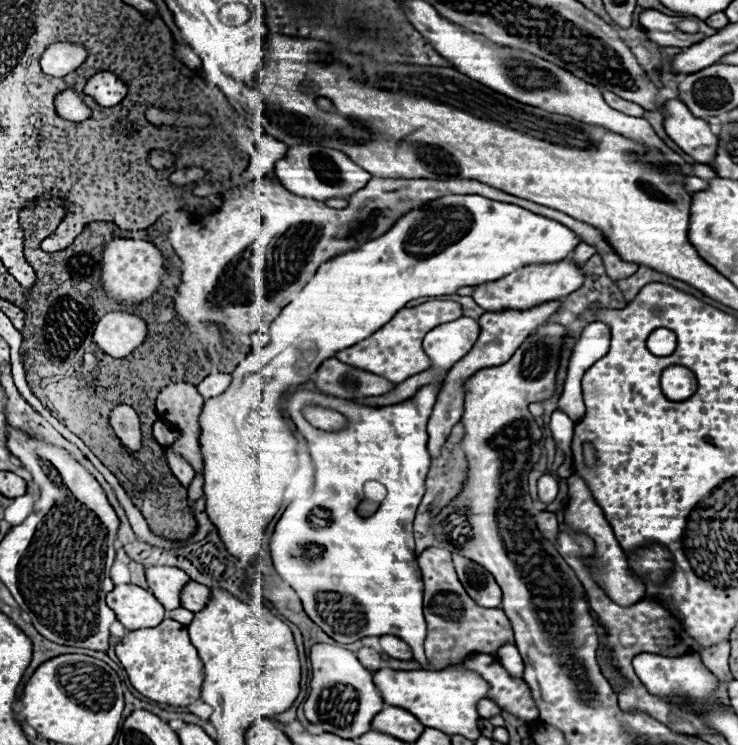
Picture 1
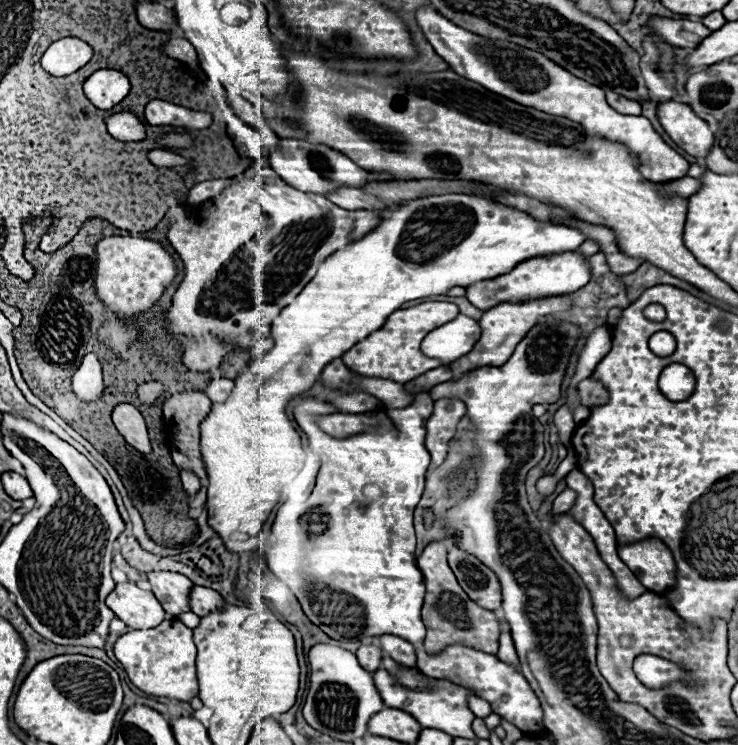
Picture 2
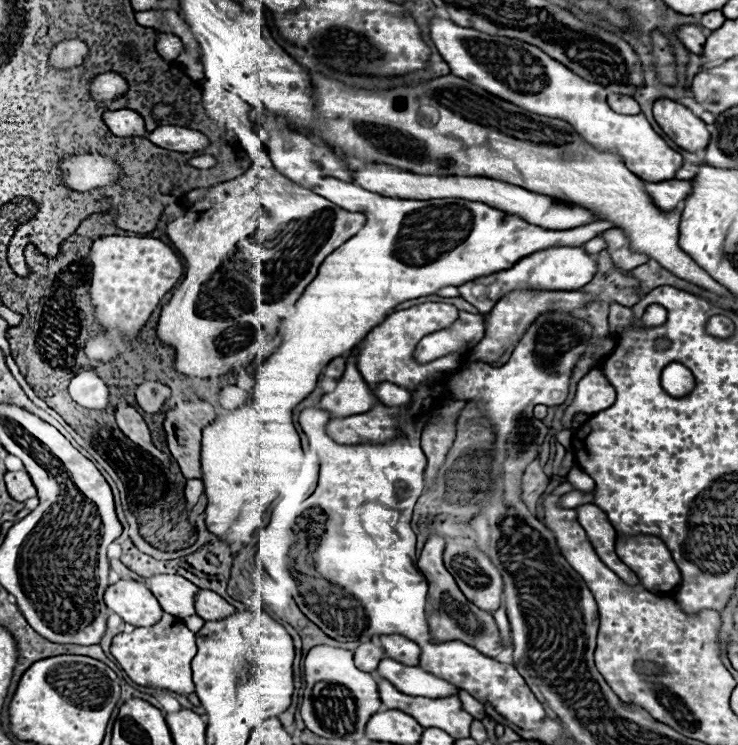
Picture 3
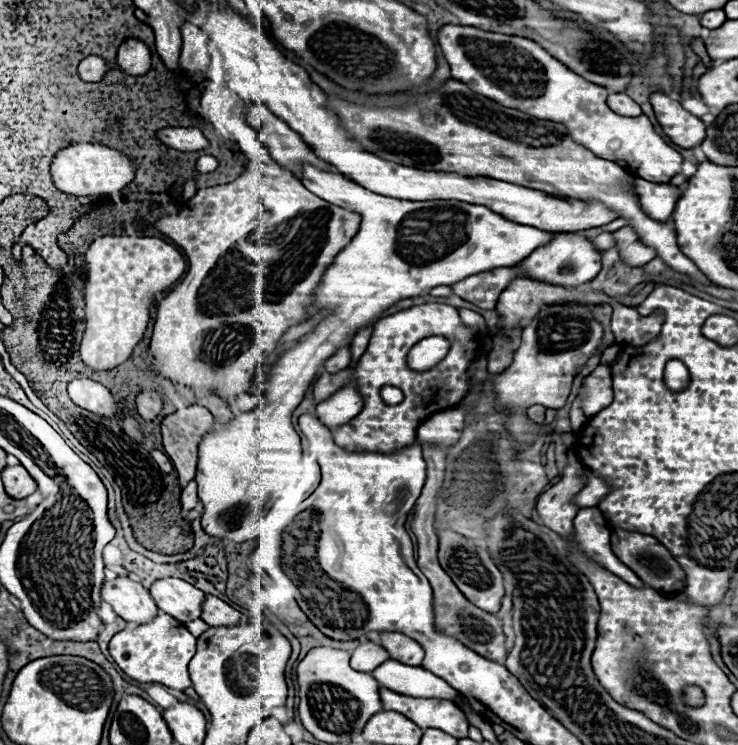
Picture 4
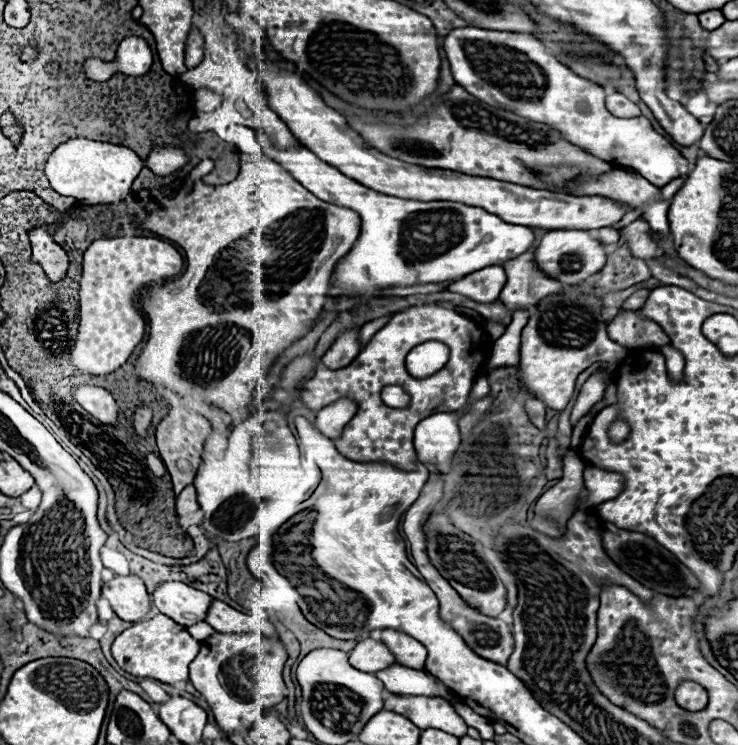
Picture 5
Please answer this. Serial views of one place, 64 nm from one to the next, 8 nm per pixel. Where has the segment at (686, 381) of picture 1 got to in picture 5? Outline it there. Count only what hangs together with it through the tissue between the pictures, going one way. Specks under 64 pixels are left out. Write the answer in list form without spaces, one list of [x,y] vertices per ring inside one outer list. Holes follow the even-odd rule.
[[[670,344],[666,346],[660,346],[660,352],[664,354],[666,358],[666,368],[668,368],[668,374],[676,380],[680,380],[680,374],[684,372],[684,356],[680,352],[676,352],[676,348],[672,348]]]

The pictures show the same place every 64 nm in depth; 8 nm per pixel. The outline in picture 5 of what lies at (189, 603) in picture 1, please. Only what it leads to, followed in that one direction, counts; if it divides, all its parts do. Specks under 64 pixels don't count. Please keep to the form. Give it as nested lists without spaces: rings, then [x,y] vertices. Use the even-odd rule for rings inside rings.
[[[220,600],[212,602],[208,616],[206,616],[206,622],[216,632],[222,632],[222,634],[250,634],[250,632],[264,632],[266,634],[266,630],[270,628],[268,636],[278,638],[276,630],[270,626],[268,620],[260,620],[260,618],[252,618],[248,614],[242,614]]]

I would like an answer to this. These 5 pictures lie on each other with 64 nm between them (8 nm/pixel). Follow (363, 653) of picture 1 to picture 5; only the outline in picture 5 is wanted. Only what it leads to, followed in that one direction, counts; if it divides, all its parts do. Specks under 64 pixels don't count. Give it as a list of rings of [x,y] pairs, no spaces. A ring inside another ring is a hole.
[[[366,638],[366,640],[358,642],[356,648],[350,652],[350,662],[352,662],[352,666],[356,666],[358,670],[376,674],[376,672],[386,670],[386,668],[390,668],[392,664],[396,664],[396,658],[394,658],[394,654],[388,650],[386,644],[376,642],[376,640],[372,640],[372,638]]]

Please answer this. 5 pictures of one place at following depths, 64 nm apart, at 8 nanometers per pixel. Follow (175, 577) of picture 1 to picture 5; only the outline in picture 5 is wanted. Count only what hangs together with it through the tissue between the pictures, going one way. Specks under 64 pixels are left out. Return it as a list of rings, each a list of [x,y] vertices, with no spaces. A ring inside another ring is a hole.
[[[166,582],[154,592],[154,606],[160,610],[160,614],[186,628],[204,622],[210,604],[212,596],[182,582]]]

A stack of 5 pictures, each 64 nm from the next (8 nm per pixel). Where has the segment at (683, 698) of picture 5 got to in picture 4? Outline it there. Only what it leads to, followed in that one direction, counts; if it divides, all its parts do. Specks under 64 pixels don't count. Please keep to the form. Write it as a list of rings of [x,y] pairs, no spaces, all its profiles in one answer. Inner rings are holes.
[[[688,686],[688,688],[684,690],[684,694],[686,694],[686,705],[700,707],[704,704],[704,692],[702,692],[702,688],[698,688],[698,686]]]

